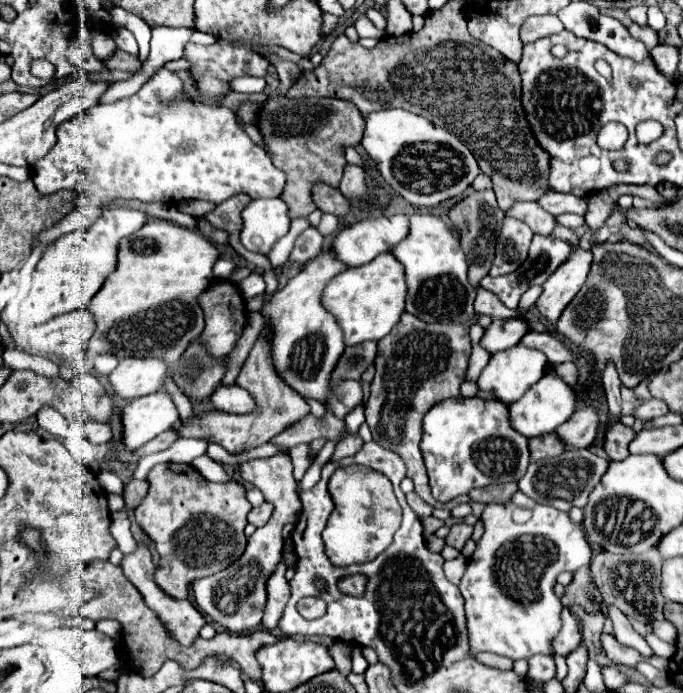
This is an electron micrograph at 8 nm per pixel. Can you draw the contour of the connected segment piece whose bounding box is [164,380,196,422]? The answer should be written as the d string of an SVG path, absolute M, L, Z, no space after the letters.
M168 380L168 384L164 386L164 390L166 392L170 392L170 396L174 396L174 404L176 404L176 408L178 408L178 412L180 412L180 416L184 416L182 420L186 422L188 418L192 418L192 416L196 416L196 412L194 412L194 408L192 408L192 402L176 388L176 384L172 382L172 380Z

